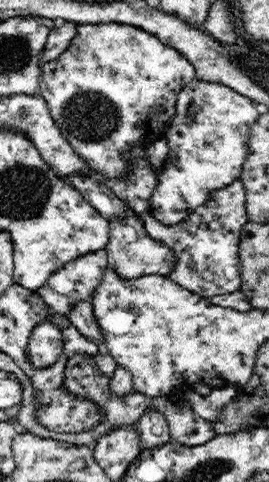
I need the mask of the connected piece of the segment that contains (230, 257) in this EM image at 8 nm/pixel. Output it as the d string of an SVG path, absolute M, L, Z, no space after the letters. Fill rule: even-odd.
M234 180L226 188L211 192L205 204L195 209L179 226L161 224L150 211L141 213L139 217L153 240L164 241L164 244L175 249L180 263L177 264L176 272L168 276L171 280L207 299L240 290L240 234L249 222L246 191L241 180Z

